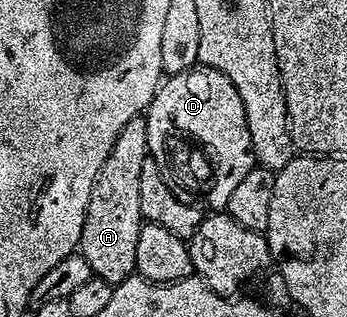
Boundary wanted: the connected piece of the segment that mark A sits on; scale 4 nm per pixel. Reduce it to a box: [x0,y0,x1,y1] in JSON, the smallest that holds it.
[77,117,148,285]

